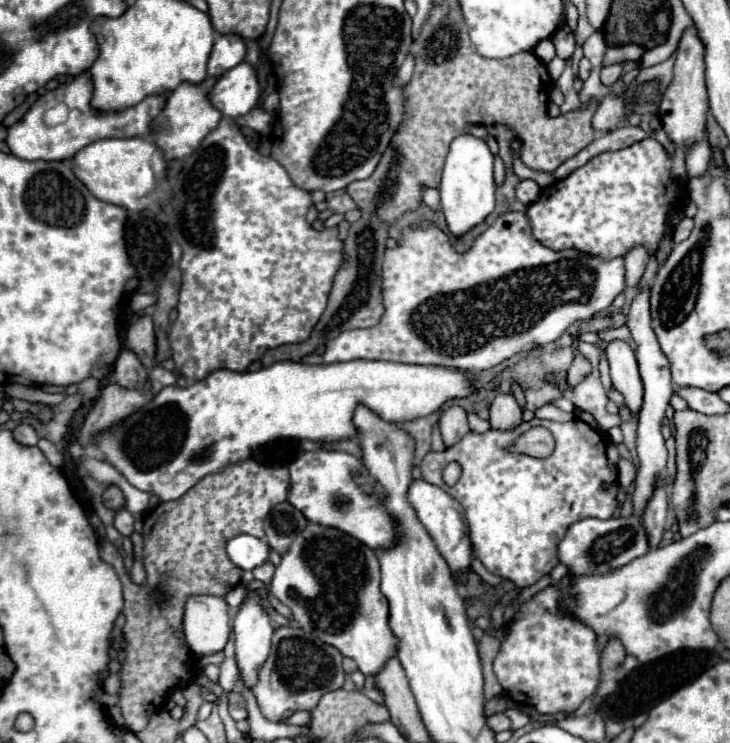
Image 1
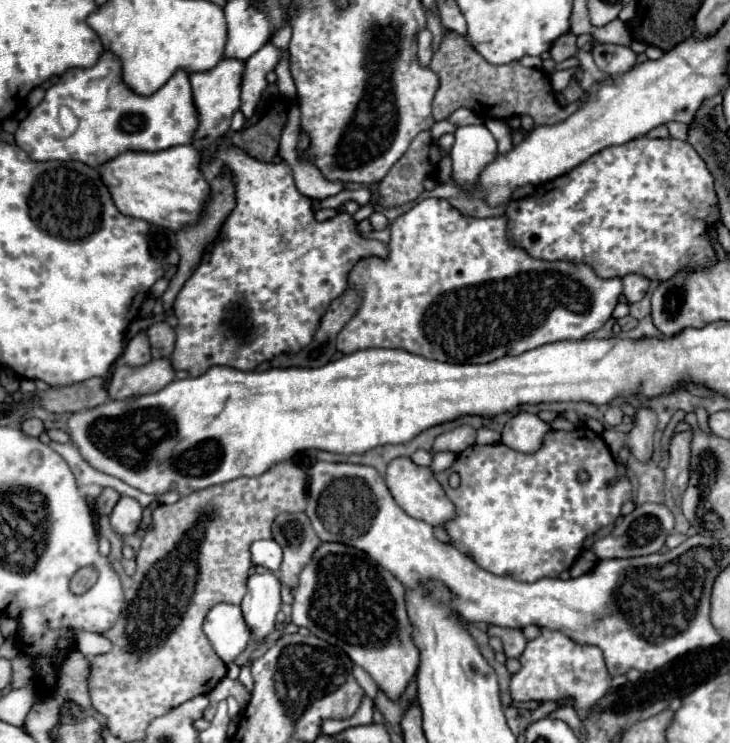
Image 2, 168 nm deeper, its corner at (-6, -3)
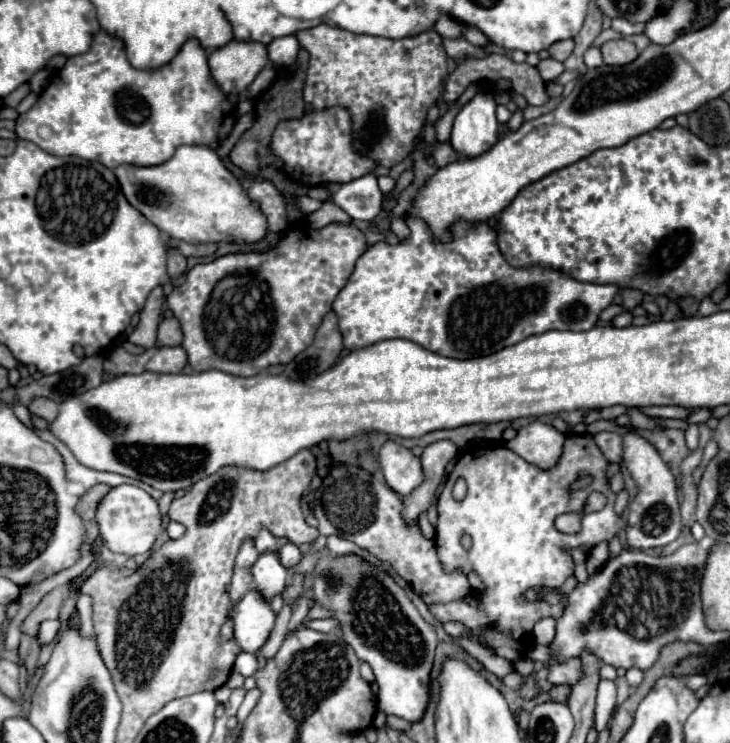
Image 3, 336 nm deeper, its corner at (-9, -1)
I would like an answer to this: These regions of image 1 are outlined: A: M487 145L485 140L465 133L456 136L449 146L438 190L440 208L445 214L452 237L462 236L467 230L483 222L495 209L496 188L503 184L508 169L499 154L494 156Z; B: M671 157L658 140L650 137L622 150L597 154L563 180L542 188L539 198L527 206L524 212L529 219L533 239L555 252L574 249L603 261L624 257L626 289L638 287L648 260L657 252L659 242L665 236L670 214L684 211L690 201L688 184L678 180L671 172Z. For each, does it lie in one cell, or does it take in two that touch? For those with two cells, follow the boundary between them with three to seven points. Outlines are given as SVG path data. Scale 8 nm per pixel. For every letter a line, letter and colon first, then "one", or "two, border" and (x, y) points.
A: two, border (494, 156), (493, 178), (497, 185)
B: two, border (651, 255), (642, 246), (636, 246), (624, 257)

